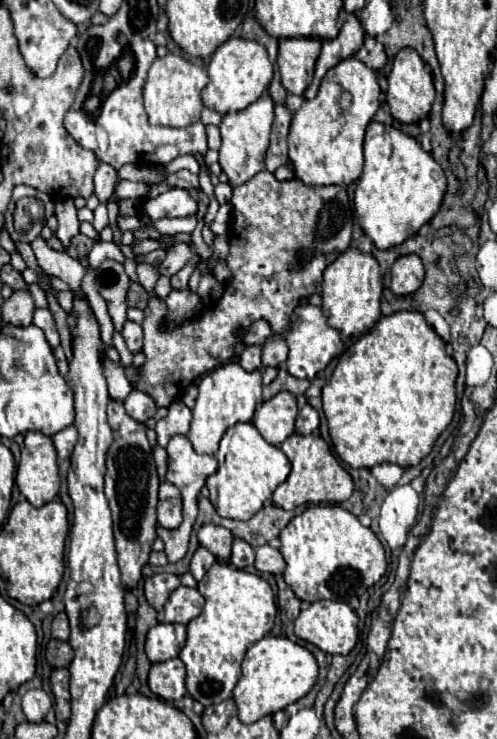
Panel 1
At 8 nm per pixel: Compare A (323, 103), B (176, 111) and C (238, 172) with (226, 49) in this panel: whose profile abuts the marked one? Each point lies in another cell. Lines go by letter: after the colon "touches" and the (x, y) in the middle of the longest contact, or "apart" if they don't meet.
A: apart
B: touches (204, 86)
C: touches (246, 106)

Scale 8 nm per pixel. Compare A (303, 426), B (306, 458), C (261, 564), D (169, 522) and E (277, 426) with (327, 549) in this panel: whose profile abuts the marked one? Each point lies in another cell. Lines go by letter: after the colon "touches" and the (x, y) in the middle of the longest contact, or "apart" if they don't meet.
A: apart
B: touches (317, 503)
C: touches (283, 560)
D: apart
E: apart

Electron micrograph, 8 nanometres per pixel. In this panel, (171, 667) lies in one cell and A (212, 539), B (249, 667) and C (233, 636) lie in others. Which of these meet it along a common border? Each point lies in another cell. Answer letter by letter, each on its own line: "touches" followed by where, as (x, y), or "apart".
A: apart
B: apart
C: touches (185, 673)

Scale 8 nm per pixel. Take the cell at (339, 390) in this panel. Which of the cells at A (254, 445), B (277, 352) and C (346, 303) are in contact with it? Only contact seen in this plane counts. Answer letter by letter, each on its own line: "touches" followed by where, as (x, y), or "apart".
A: apart
B: apart
C: touches (372, 328)

